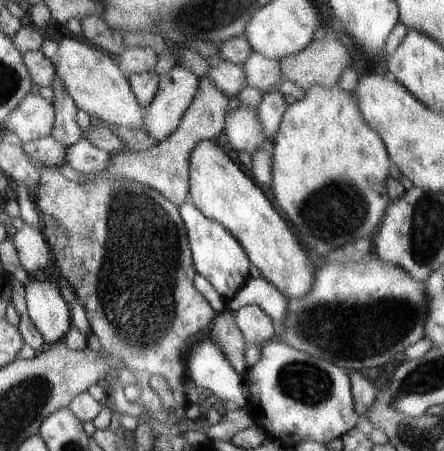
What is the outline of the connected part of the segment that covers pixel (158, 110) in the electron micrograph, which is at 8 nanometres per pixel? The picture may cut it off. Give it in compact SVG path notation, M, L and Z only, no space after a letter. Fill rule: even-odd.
M173 66L167 73L160 75L155 97L143 108L143 127L147 135L156 142L169 137L179 125L183 114L189 109L195 94L198 92L200 78L183 66Z

